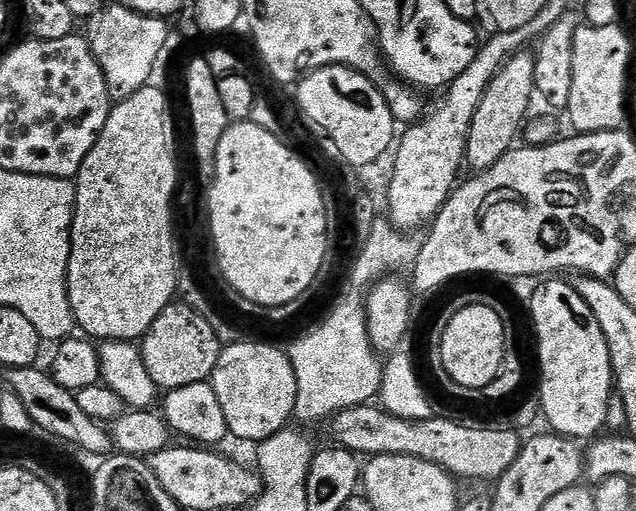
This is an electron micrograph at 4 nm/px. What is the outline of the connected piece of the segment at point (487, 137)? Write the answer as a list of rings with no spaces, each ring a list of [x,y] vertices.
[[[520,51],[511,54],[507,62],[499,68],[497,74],[485,87],[481,103],[473,115],[473,123],[469,127],[467,136],[466,168],[475,173],[484,173],[501,155],[505,155],[516,144],[515,136],[520,136],[525,122],[528,120],[527,112],[531,109],[531,97],[536,96],[535,91],[535,54],[531,51]]]

